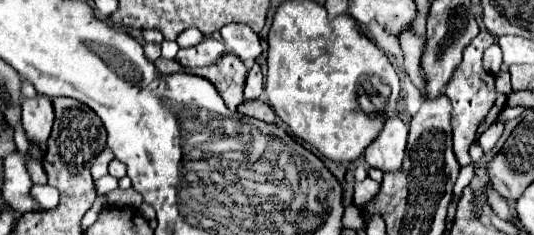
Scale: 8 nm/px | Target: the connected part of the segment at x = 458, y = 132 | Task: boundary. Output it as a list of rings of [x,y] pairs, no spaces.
[[[483,31],[479,33],[469,45],[467,45],[467,51],[463,51],[463,63],[459,63],[459,67],[455,69],[455,75],[451,75],[451,83],[447,83],[447,91],[445,95],[451,99],[453,103],[453,117],[451,117],[451,123],[453,123],[453,151],[455,151],[455,157],[459,159],[459,163],[465,167],[471,163],[471,157],[469,157],[469,147],[479,139],[479,135],[491,125],[497,121],[499,117],[499,111],[503,109],[507,97],[505,95],[499,95],[497,97],[497,91],[495,91],[495,77],[491,73],[487,73],[481,65],[481,57],[483,57],[483,51],[493,45],[493,35]]]

